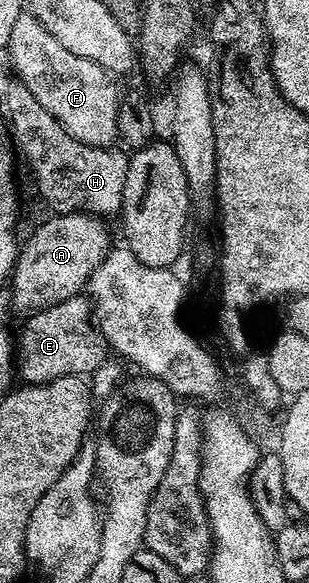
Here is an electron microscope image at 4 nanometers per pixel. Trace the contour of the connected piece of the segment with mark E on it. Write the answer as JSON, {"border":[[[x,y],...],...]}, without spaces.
{"border":[[[89,297],[69,298],[52,308],[35,310],[25,321],[22,335],[16,338],[16,374],[23,383],[51,382],[69,374],[90,376],[107,361],[108,347],[92,317]]]}

